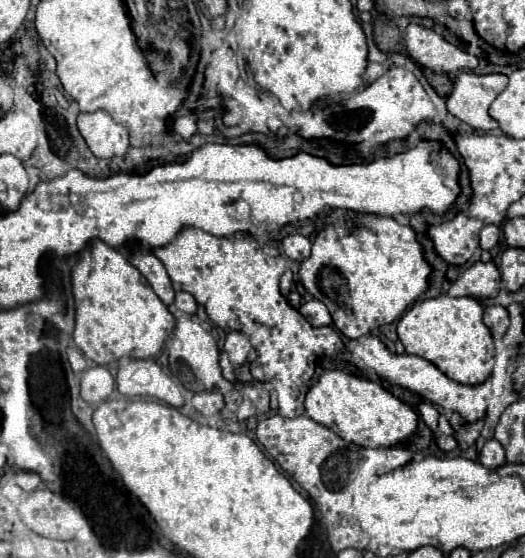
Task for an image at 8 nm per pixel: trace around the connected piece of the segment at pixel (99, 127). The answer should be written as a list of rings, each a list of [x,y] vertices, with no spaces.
[[[105,110],[81,112],[77,118],[77,128],[97,158],[123,156],[129,148],[127,128],[117,124]]]

